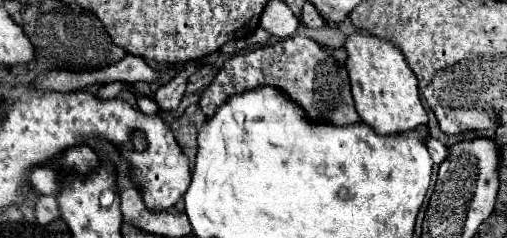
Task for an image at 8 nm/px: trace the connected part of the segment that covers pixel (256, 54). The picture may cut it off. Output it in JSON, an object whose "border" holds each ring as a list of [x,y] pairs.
{"border":[[[299,35],[227,59],[223,69],[213,79],[213,83],[203,91],[199,107],[205,113],[205,117],[211,117],[217,105],[221,105],[229,95],[253,89],[257,85],[279,87],[293,101],[297,101],[313,121],[329,121],[335,125],[359,121],[351,97],[347,69],[339,61],[335,61],[323,47],[319,47],[313,39]]]}

